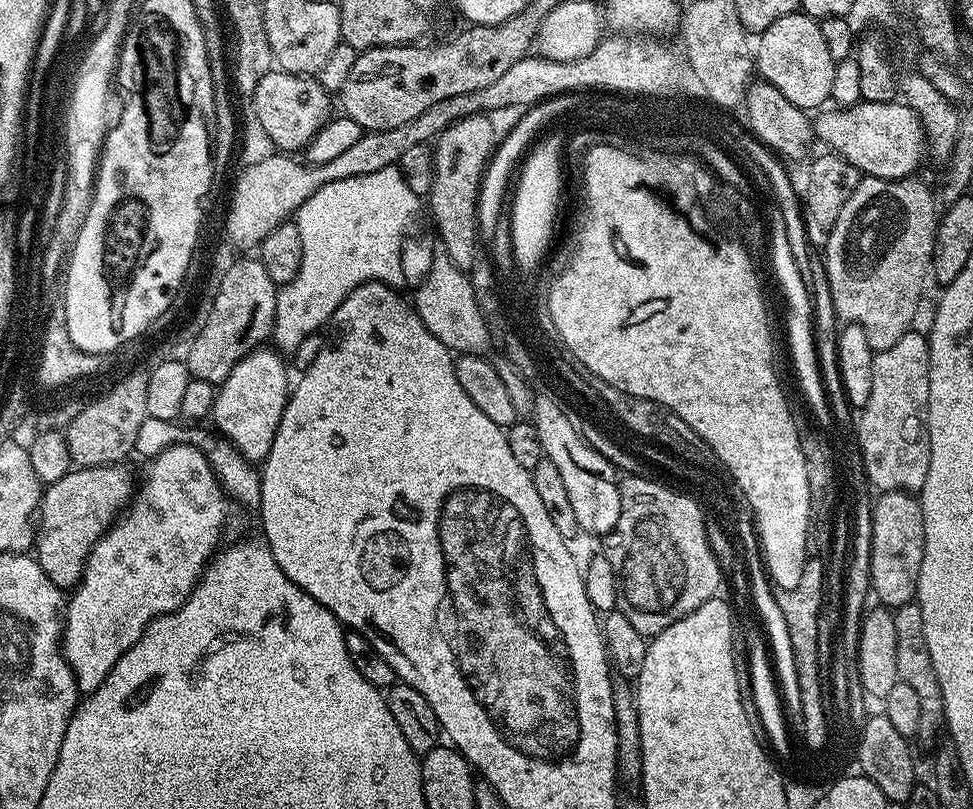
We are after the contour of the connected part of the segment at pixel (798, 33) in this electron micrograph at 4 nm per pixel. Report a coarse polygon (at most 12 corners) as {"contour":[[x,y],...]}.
{"contour":[[800,10],[759,33],[754,68],[805,110],[831,101],[837,60]]}

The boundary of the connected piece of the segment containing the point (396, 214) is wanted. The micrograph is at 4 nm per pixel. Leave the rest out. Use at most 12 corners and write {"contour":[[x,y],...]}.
{"contour":[[395,164],[326,182],[294,215],[281,353],[358,286],[404,280],[422,208]]}

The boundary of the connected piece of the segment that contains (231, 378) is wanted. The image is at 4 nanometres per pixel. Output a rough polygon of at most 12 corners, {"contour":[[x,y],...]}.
{"contour":[[261,346],[217,387],[210,417],[262,462],[290,395],[285,357]]}

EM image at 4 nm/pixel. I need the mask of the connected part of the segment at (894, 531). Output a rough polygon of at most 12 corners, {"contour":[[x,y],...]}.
{"contour":[[905,491],[872,505],[871,591],[916,600],[924,515]]}

